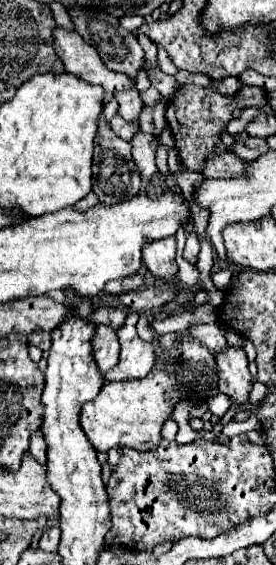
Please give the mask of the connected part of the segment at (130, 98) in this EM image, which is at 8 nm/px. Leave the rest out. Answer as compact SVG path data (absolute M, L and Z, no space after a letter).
M130 87L128 91L120 91L114 95L114 99L118 101L118 115L122 119L128 119L128 123L138 123L138 117L140 117L140 111L144 107L142 99L140 99L140 93L134 87Z

